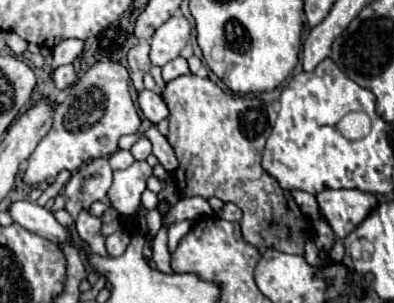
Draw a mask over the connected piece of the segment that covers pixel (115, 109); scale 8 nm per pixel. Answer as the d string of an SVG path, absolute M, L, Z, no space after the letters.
M96 62L82 74L70 96L56 106L54 124L30 154L22 182L26 186L38 186L48 178L56 178L62 170L74 172L84 162L108 158L118 150L120 136L138 132L140 116L132 104L128 82L128 70L118 62Z

